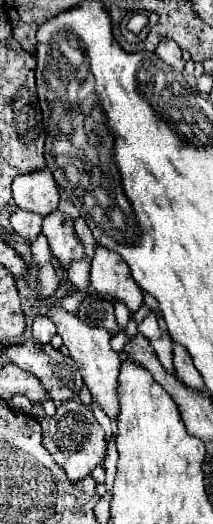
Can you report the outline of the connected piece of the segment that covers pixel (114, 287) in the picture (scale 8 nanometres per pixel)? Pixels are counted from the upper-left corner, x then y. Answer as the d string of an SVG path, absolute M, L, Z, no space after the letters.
M96 246L90 260L90 282L100 294L108 294L110 298L124 302L130 312L136 312L142 306L142 290L132 282L128 264L120 254L104 246Z

